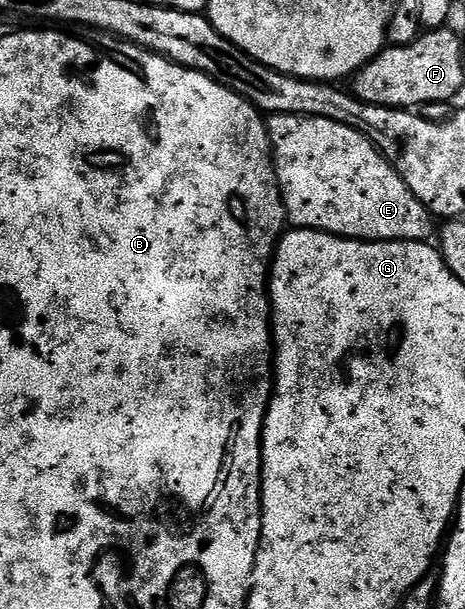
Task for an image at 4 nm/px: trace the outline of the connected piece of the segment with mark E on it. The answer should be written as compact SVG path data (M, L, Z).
M273 114L266 119L267 135L271 137L271 156L275 163L275 175L279 181L279 192L283 195L283 207L287 209L287 222L301 230L320 230L326 234L336 234L342 238L356 238L362 242L422 242L430 239L433 215L421 205L417 196L409 192L405 180L391 167L383 153L361 132L345 124L337 124L324 118L298 118L292 114Z

